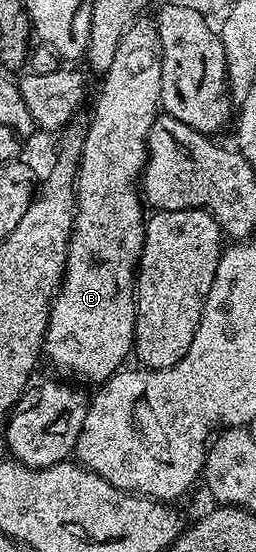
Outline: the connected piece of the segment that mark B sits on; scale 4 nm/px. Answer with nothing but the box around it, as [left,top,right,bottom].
[41,19,162,382]

